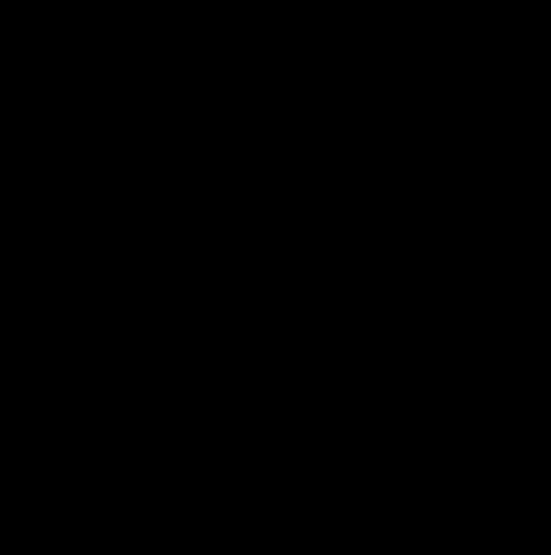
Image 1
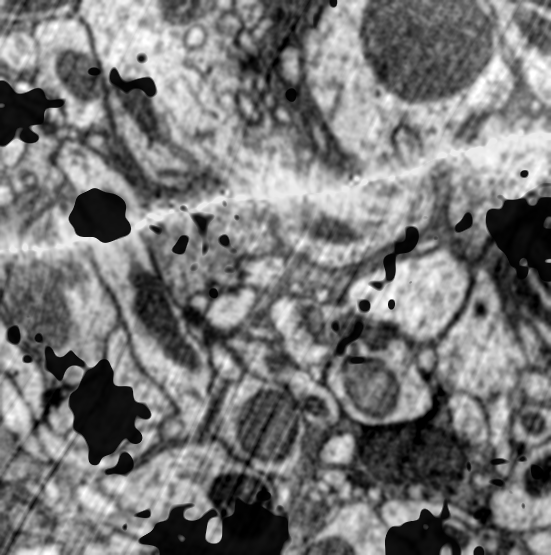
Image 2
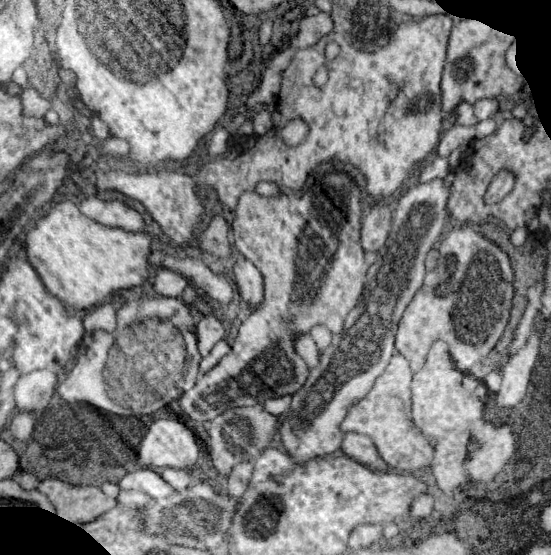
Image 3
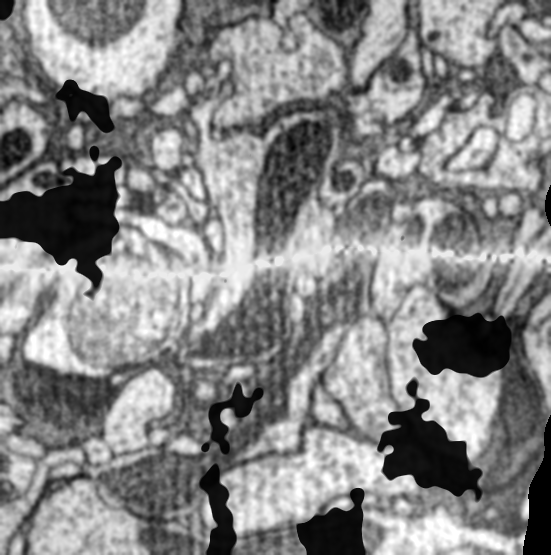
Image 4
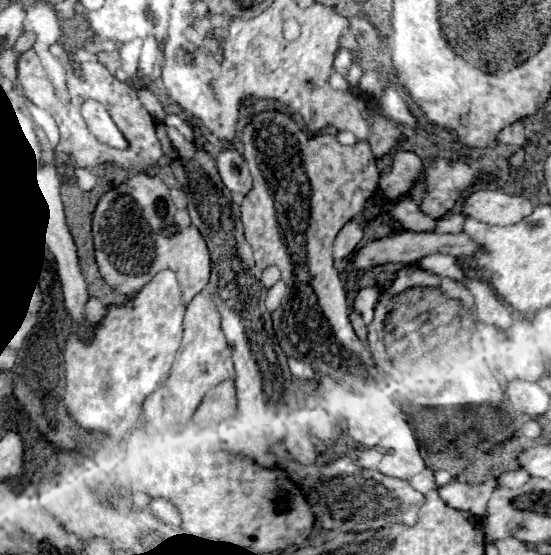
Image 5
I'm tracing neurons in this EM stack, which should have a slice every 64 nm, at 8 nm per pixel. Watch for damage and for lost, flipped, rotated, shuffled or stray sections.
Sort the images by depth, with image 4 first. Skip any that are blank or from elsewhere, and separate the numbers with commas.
4, 5, 3, 2

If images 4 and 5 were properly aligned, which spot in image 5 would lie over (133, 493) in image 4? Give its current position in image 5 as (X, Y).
(389, 515)

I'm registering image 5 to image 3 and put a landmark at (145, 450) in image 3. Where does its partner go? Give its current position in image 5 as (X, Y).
(403, 435)

